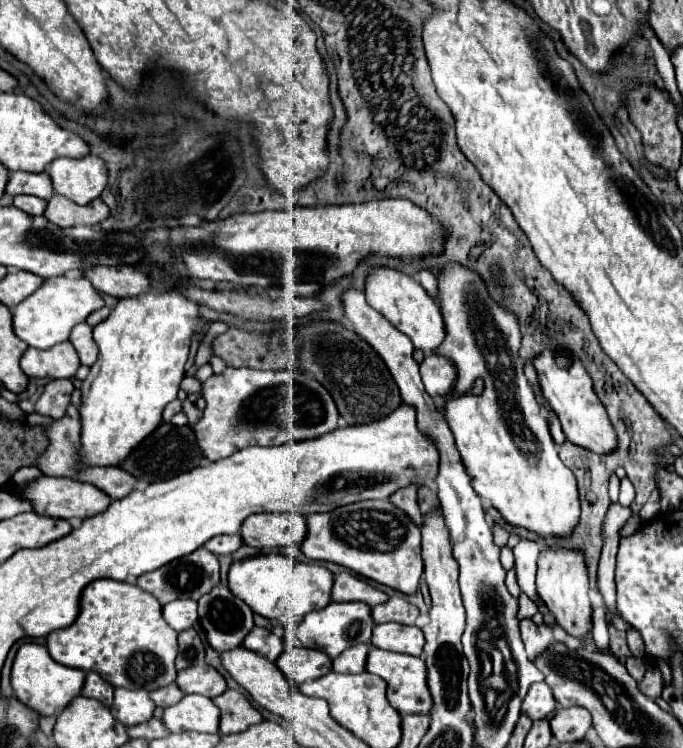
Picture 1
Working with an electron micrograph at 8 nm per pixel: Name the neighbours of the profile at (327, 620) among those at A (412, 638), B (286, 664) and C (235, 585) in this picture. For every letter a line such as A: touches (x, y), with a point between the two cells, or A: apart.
A: touches (371, 634)
B: touches (319, 650)
C: touches (317, 610)

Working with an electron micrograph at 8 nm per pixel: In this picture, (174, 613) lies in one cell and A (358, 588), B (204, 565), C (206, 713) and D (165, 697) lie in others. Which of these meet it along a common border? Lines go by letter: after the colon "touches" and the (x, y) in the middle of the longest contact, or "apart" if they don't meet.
A: apart
B: touches (180, 599)
C: apart
D: apart

